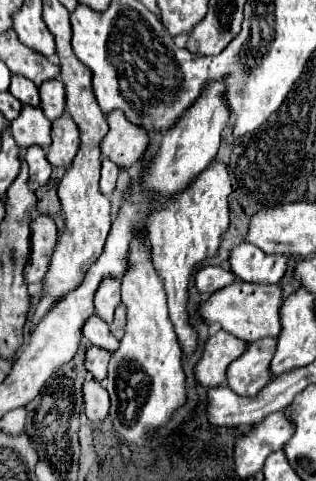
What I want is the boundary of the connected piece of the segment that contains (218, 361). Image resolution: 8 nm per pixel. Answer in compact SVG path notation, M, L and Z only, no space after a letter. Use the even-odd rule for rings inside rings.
M219 331L207 339L201 359L193 367L193 375L203 387L219 387L225 383L225 371L245 351L245 341L227 331Z

